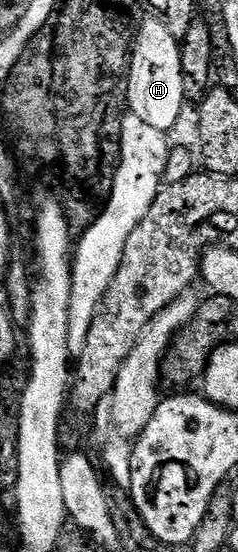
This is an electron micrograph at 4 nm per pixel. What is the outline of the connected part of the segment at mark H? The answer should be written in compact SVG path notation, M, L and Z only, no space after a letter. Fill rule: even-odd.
M146 17L135 34L133 52L129 60L128 109L139 120L168 132L179 118L180 110L187 105L183 92L181 42L167 32L158 18Z

